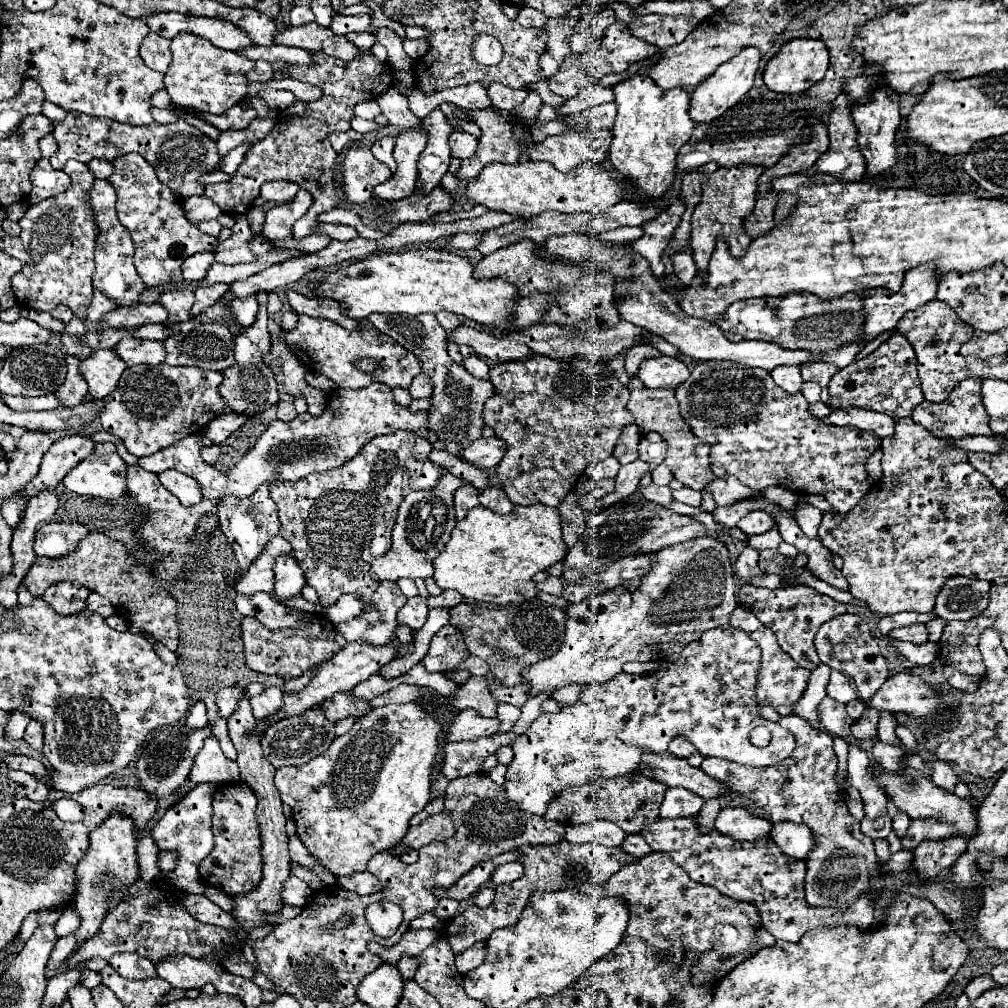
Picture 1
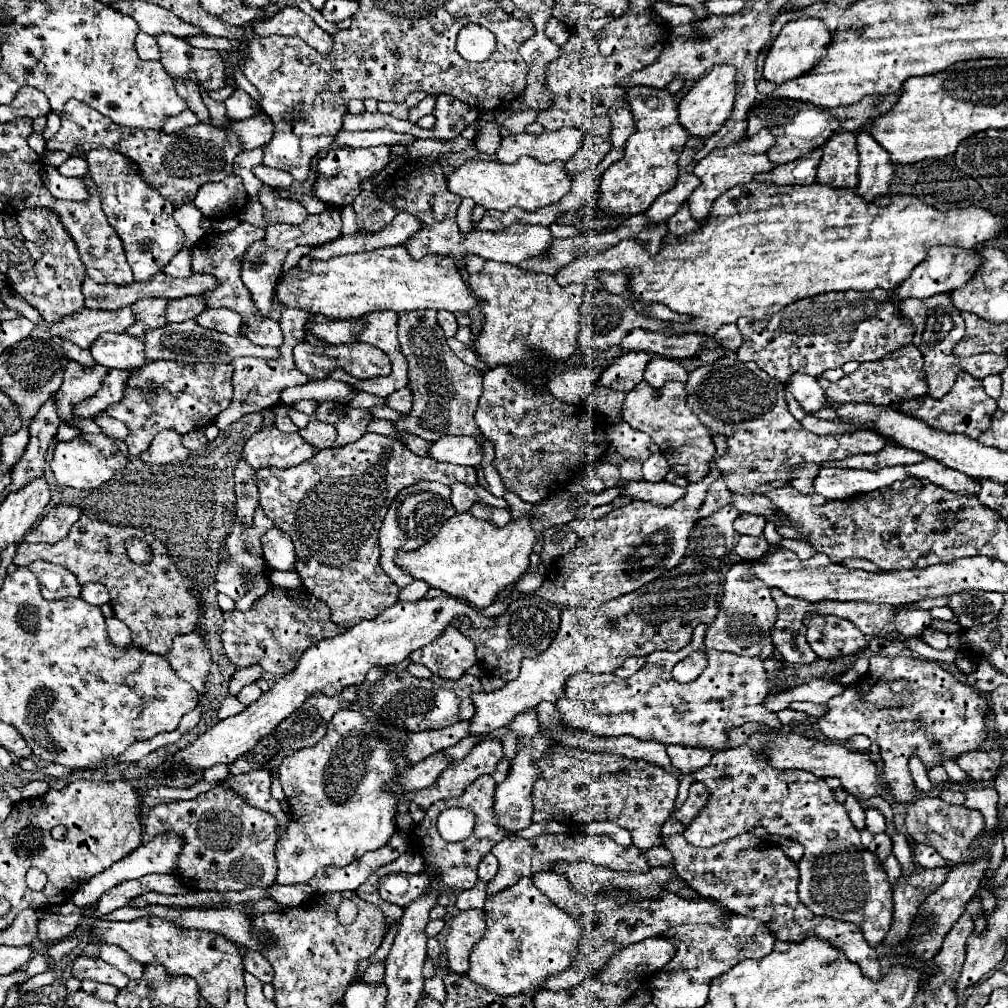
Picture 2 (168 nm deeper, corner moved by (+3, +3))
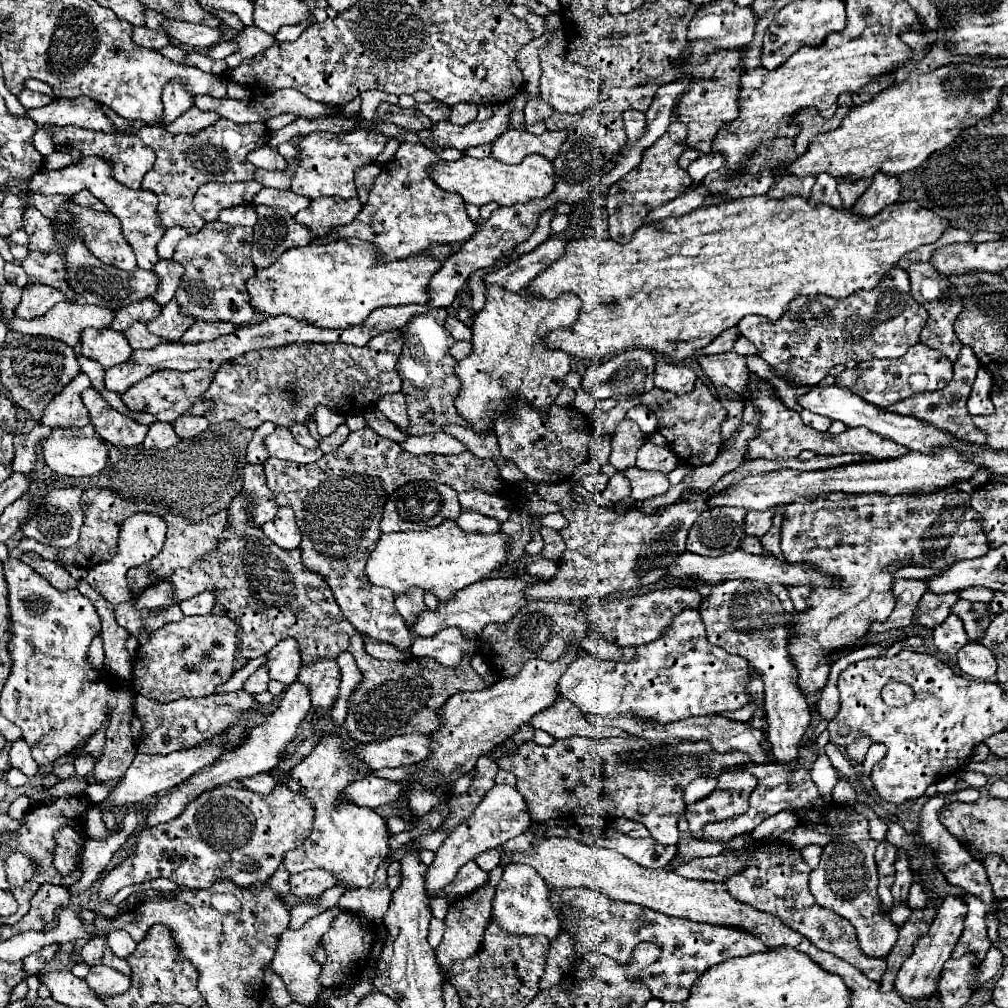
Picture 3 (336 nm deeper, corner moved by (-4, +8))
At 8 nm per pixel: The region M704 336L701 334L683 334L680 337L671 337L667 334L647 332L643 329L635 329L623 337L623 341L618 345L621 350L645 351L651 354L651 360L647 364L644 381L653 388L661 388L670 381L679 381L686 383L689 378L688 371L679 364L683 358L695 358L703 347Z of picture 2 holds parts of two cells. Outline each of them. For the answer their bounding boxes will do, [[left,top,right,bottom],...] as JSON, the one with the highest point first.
[[618,329,704,360],[644,355,689,388]]

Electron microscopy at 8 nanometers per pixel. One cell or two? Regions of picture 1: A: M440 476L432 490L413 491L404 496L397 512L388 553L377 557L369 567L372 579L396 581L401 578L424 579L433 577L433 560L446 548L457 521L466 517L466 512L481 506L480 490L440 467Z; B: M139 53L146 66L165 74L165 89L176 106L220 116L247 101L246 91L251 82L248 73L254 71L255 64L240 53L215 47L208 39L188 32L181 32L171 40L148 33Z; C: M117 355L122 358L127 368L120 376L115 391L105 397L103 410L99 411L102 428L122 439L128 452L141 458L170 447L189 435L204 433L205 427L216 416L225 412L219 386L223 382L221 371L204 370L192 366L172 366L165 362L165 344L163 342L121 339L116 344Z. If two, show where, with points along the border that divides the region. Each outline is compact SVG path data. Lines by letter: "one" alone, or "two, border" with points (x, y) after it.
A: two, border (465, 484), (462, 484), (453, 493), (452, 497), (454, 517), (457, 520)
B: two, border (171, 40), (169, 44), (171, 59), (165, 73)
C: two, border (165, 362), (155, 365), (138, 363), (127, 367)

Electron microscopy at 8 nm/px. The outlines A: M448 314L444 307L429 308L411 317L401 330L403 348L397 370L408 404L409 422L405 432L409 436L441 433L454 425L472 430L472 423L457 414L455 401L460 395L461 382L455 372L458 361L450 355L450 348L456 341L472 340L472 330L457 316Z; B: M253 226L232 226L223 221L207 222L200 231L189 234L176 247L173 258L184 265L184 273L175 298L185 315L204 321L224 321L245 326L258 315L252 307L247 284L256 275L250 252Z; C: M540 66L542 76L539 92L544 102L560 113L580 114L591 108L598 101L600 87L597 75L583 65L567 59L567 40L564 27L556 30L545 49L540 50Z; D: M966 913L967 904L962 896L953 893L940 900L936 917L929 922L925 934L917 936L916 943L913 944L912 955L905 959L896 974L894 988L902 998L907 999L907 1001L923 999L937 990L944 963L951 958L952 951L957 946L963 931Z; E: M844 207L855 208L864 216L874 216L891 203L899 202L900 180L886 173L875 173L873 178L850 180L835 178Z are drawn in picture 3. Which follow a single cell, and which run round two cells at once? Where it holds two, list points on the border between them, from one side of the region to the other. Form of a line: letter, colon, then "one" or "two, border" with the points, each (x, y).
A: two, border (448, 315), (443, 325), (456, 340)
B: one
C: one
D: one
E: two, border (870, 179), (870, 184), (852, 205), (853, 207)

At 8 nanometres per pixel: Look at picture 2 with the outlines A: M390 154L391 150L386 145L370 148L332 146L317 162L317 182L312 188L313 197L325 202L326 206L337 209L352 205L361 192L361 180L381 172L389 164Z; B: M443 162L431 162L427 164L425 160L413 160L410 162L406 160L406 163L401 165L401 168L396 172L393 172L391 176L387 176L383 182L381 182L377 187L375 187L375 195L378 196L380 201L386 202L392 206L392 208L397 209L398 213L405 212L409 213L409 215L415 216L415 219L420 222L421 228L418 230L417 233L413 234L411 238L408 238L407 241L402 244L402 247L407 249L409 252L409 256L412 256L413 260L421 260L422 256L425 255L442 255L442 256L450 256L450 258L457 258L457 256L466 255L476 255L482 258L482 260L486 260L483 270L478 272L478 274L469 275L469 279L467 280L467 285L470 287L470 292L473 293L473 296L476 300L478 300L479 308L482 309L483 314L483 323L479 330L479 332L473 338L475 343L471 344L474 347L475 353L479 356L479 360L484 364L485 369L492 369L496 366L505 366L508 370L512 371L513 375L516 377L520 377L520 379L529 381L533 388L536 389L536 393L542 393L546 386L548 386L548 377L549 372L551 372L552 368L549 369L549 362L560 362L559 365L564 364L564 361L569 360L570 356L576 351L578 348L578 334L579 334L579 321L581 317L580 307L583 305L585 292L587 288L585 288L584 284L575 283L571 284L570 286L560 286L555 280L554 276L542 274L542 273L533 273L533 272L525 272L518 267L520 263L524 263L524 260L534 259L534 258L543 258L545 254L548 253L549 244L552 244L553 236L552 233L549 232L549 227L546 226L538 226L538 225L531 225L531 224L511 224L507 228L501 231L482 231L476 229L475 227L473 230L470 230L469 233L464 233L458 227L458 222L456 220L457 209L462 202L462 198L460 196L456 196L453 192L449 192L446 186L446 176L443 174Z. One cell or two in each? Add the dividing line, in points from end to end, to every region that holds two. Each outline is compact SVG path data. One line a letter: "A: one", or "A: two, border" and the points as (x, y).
A: one
B: two, border (486, 261), (492, 259), (517, 265)

